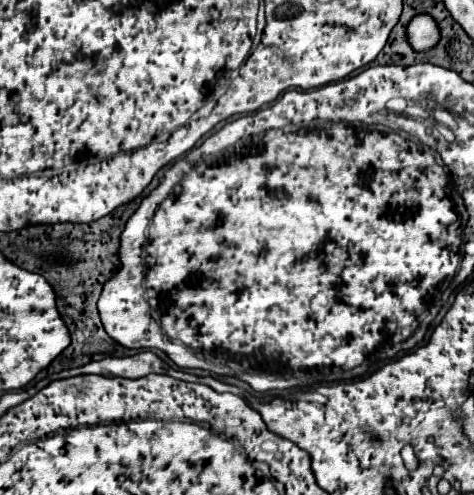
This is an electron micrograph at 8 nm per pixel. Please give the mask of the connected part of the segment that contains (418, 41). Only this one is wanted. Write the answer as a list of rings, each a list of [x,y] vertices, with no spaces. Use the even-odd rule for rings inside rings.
[[[415,16],[407,26],[407,40],[413,50],[429,50],[439,42],[439,28],[431,16]]]

